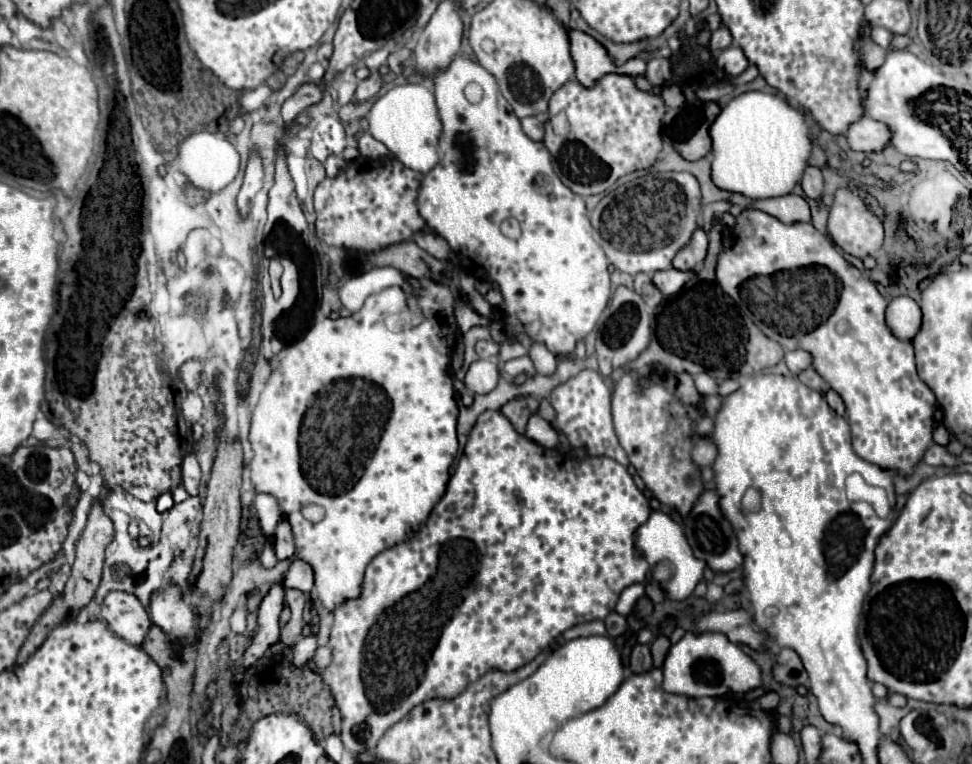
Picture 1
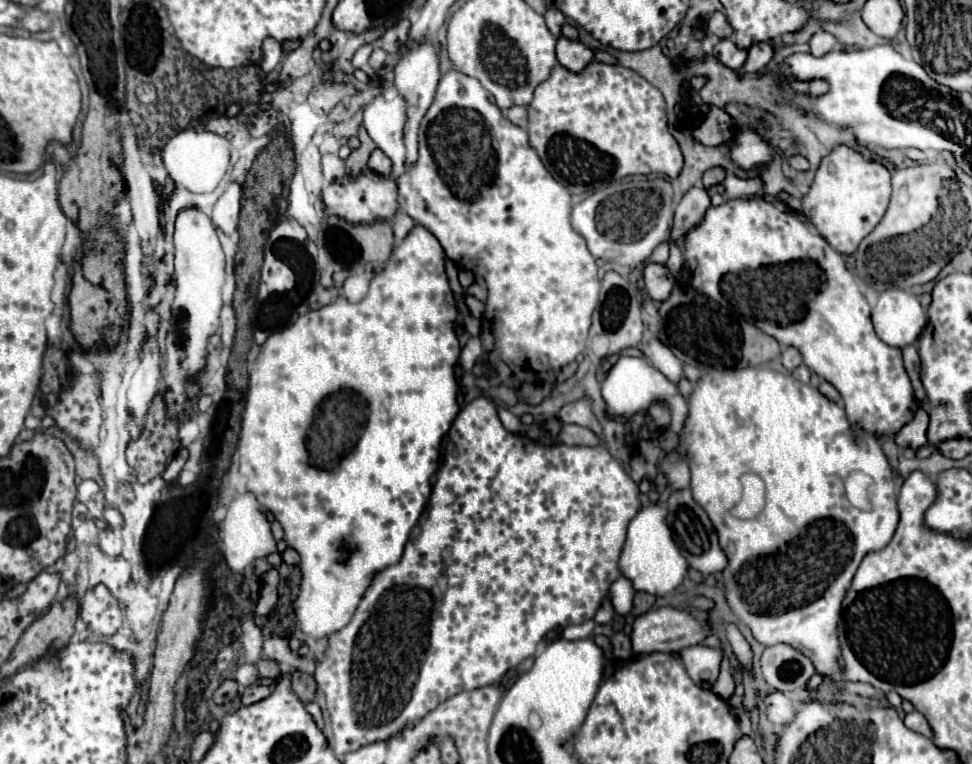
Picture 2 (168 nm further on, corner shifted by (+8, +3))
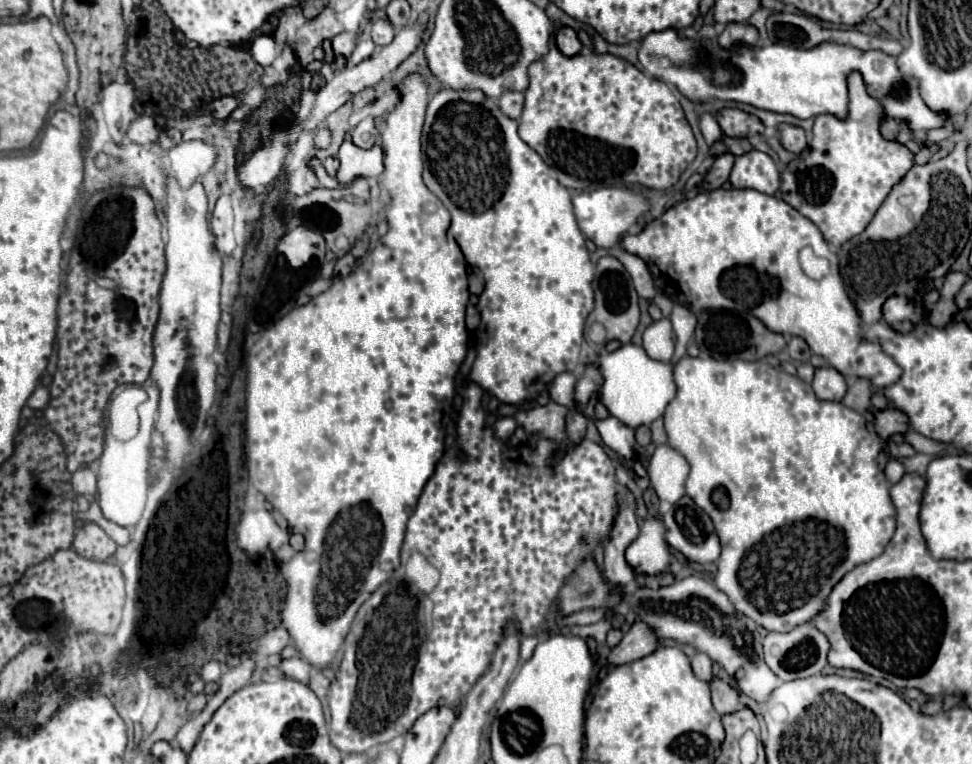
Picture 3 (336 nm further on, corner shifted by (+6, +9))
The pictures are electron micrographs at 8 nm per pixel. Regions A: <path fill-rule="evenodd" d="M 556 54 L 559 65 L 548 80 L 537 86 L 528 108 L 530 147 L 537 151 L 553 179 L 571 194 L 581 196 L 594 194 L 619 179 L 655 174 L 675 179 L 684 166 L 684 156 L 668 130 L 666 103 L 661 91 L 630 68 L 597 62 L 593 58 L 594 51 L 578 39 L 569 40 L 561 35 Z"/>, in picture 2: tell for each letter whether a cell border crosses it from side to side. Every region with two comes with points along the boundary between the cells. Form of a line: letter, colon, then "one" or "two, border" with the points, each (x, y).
A: two, border (593, 60), (576, 73), (559, 65)

